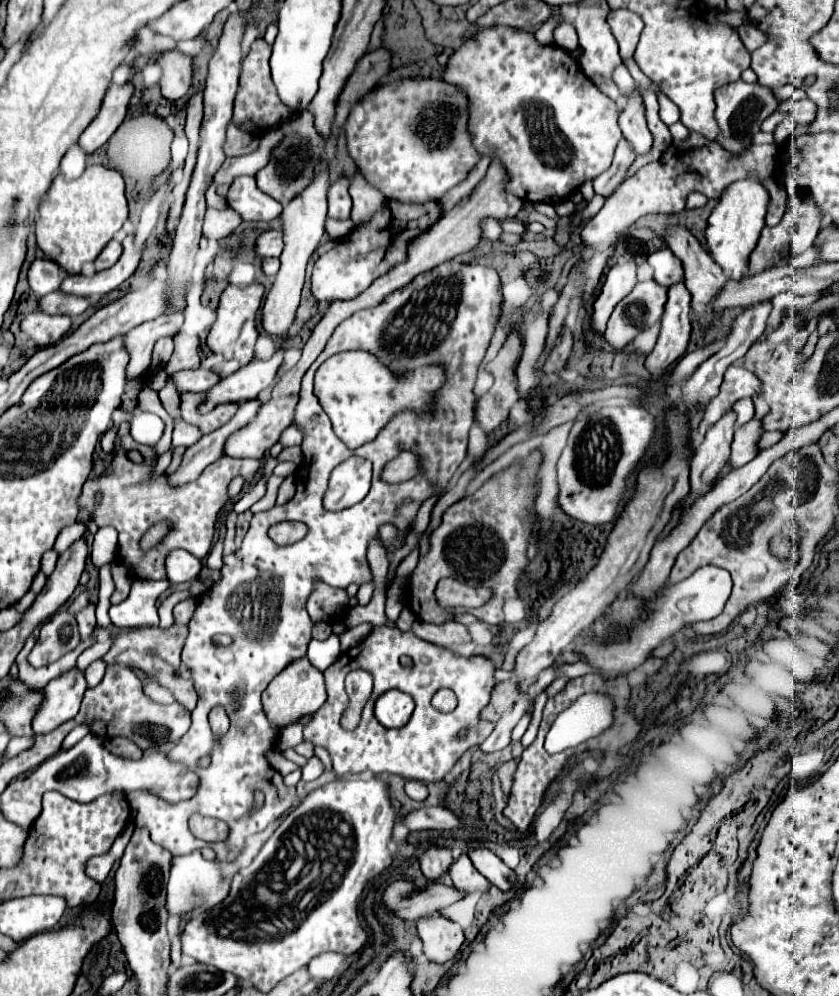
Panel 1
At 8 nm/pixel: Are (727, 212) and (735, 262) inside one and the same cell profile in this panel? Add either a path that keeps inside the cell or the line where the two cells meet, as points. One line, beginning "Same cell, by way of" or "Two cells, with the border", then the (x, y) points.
Same cell, by way of (733, 236)

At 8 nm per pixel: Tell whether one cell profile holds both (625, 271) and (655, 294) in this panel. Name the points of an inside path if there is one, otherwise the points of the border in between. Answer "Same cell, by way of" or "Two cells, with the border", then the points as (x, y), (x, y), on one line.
Two cells, with the border (603, 334), (609, 317), (615, 310), (617, 303), (620, 303), (621, 299), (626, 297), (638, 283)

